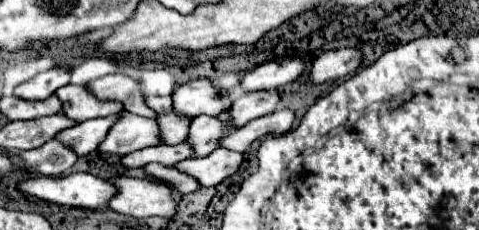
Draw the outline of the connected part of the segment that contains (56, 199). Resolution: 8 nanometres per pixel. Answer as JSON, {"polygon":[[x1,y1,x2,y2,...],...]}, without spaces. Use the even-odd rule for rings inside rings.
{"polygon":[[73,173,65,179,51,179,51,177,27,179,19,183,19,189,43,201,67,207,87,207,87,209,105,207,109,199,117,195,115,185,111,185,107,179,89,173]]}

